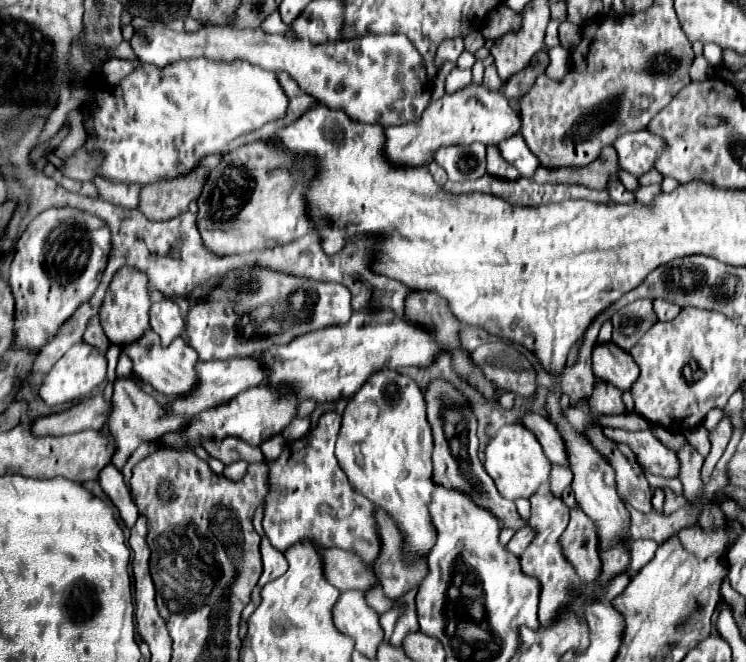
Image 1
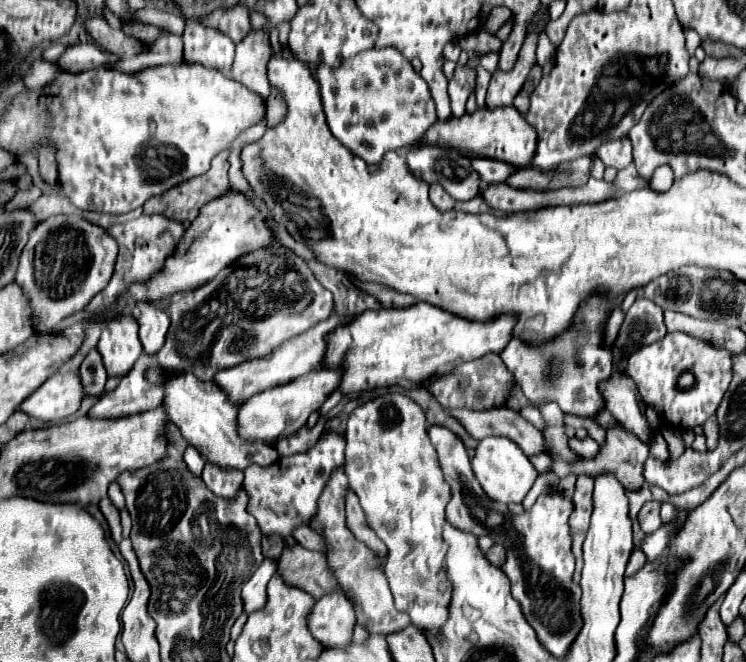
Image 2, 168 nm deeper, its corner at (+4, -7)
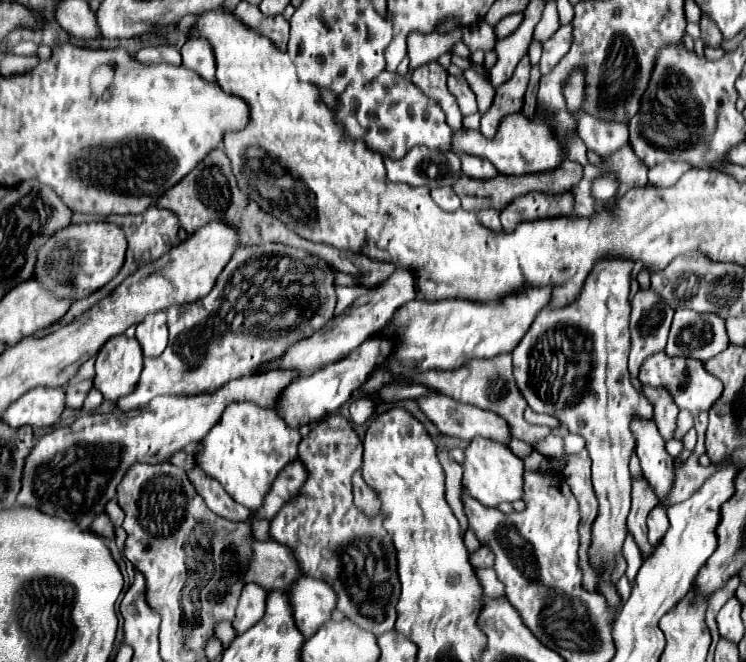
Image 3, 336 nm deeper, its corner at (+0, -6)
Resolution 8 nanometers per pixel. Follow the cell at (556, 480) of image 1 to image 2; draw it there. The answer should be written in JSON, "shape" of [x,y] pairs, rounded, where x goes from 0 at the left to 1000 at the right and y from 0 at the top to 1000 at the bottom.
{"shape":[[[723,684],[723,687],[714,687],[709,690],[709,696],[714,699],[714,705],[723,711],[723,715],[733,715],[736,702],[739,702],[739,690],[733,684]]]}

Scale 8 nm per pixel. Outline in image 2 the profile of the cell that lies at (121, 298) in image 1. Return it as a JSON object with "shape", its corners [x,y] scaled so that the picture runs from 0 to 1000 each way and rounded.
{"shape":[[[160,476],[160,482],[146,488],[135,503],[130,530],[138,539],[146,569],[168,569],[192,533],[184,506],[184,485],[176,476]]]}

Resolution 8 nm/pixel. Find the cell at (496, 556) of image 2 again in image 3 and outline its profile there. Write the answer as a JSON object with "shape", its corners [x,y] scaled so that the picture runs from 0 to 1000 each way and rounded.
{"shape":[[[645,825],[639,834],[634,834],[629,846],[639,858],[661,858],[661,834],[653,825]]]}

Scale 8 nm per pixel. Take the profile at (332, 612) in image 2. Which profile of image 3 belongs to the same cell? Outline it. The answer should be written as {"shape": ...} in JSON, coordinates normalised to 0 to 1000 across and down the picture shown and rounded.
{"shape":[[[414,870],[401,873],[385,897],[398,949],[409,964],[417,964],[433,946],[433,940],[444,937],[444,927],[452,918],[452,897],[446,897],[446,888]]]}

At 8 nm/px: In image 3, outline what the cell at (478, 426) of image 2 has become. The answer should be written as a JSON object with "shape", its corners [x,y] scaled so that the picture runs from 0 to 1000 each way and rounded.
{"shape":[[[597,595],[567,598],[567,601],[559,601],[559,607],[562,607],[564,619],[572,625],[572,631],[580,634],[583,644],[588,647],[588,653],[597,656],[597,659],[610,659],[610,662],[618,662],[618,665],[650,659],[650,662],[658,662],[658,665],[666,665],[666,668],[674,668],[674,671],[680,671],[688,662],[682,656],[682,640],[669,625],[661,625],[655,619],[645,619],[639,613],[610,607],[607,601],[602,601]]]}

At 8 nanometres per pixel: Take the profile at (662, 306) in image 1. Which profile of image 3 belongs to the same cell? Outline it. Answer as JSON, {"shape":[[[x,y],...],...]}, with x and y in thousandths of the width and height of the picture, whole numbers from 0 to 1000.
{"shape":[[[905,468],[897,517],[891,532],[899,538],[921,538],[950,544],[977,523],[972,483],[964,477],[942,477],[929,468]]]}

